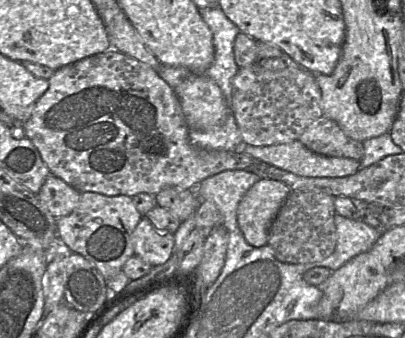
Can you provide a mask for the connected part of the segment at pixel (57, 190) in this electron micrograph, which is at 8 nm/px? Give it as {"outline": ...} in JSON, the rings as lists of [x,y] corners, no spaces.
{"outline":[[[49,174],[43,183],[38,199],[55,218],[71,214],[78,206],[81,193],[62,179]]]}

